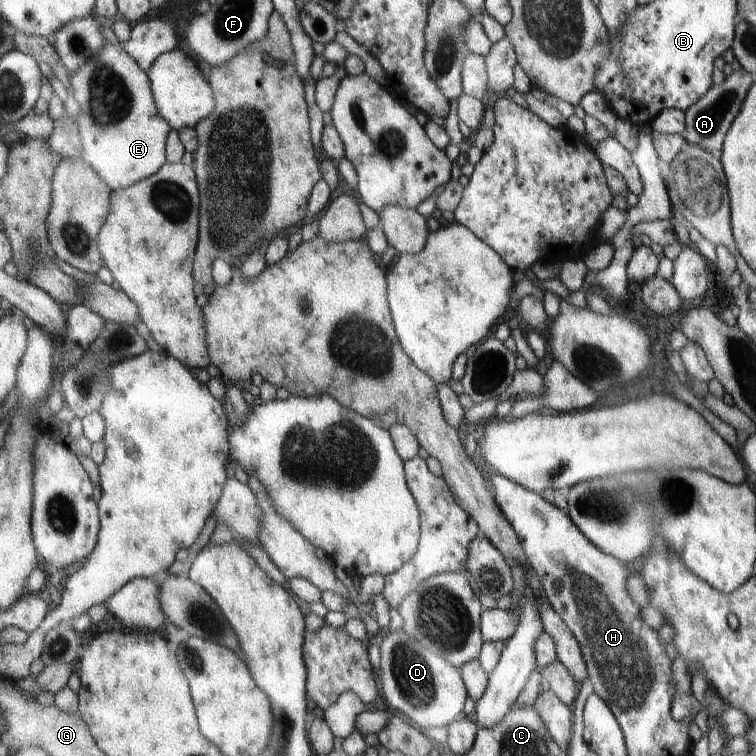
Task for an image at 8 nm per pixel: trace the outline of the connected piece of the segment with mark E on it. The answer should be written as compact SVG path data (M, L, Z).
M107 43L78 73L71 74L71 84L73 96L81 106L75 117L84 146L81 158L99 173L113 193L129 188L163 168L168 162L165 145L174 128L160 113L149 74L121 45Z

